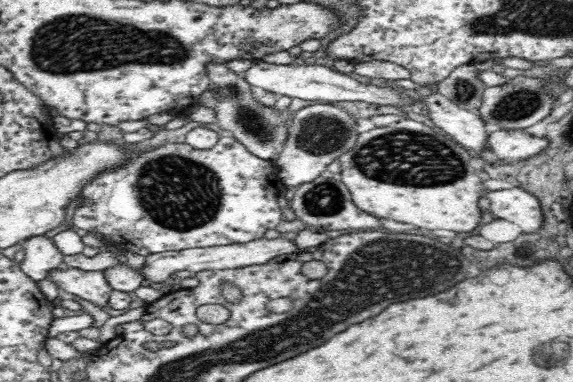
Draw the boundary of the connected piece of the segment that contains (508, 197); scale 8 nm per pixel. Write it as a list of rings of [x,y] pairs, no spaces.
[[[519,187],[487,191],[484,197],[489,200],[489,211],[495,219],[508,220],[521,227],[525,234],[533,234],[543,224],[541,205],[529,191]]]

